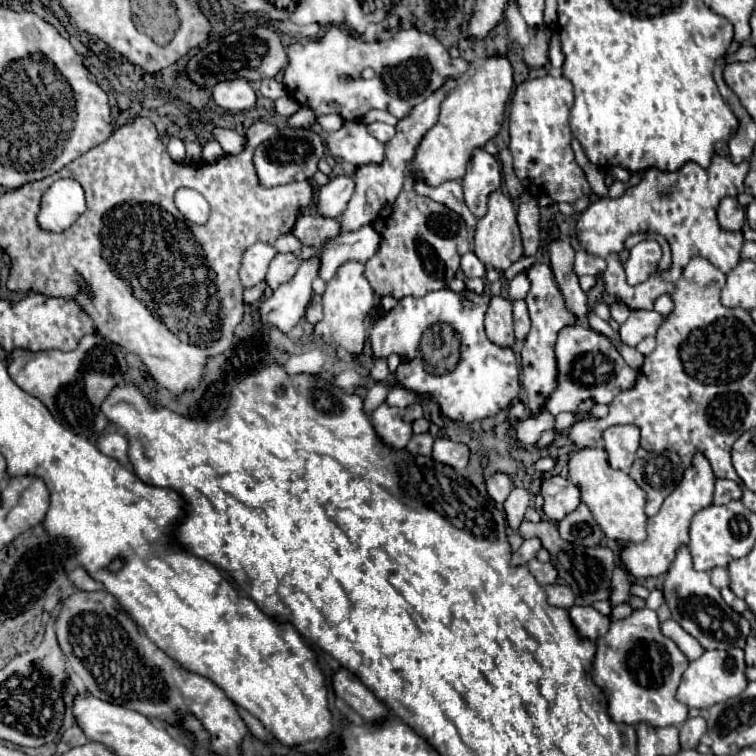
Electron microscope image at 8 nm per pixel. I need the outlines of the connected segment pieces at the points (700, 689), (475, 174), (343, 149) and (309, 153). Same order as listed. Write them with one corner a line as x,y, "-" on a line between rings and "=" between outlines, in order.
725,649
725,651
705,651
699,659
691,661
687,671
683,673
681,685
677,689
677,701
681,701
687,707
697,709
709,709
715,703
723,703
729,697
737,697
737,693
745,691
747,675
745,675
747,663
743,659
743,649
=
475,149
461,185
469,211
477,219
483,217
487,213
489,193
501,187
501,167
497,159
489,155
485,149
=
347,121
339,131
327,137
327,145
333,157
353,167
369,163
379,165
385,161
385,145
369,135
361,121
=
285,127
257,147
253,161
255,161
255,169
257,169
261,185
277,187
277,185
293,183
293,181
311,179
317,171
317,161
319,157
323,157
323,153
325,153
325,143
319,133
315,133
313,129

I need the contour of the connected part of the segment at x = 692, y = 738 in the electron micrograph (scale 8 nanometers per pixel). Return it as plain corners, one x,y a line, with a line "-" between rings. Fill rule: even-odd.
693,717
687,719
681,727
679,727
679,741
681,741
681,749
695,749
701,741
701,737
707,731
707,721
703,717

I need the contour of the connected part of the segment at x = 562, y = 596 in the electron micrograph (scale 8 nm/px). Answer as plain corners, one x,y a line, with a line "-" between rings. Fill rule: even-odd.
553,583
553,585
547,585
545,591
547,591
547,599
549,599
551,605
563,607
563,609
573,607
573,597
575,597
575,595
573,595
573,591
571,591
567,585
557,585
557,583

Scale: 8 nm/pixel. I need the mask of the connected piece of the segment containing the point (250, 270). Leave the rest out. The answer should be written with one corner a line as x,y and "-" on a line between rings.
255,243
243,253
243,265
239,271
243,287
253,287
265,279
267,267
275,253
277,251
267,243

